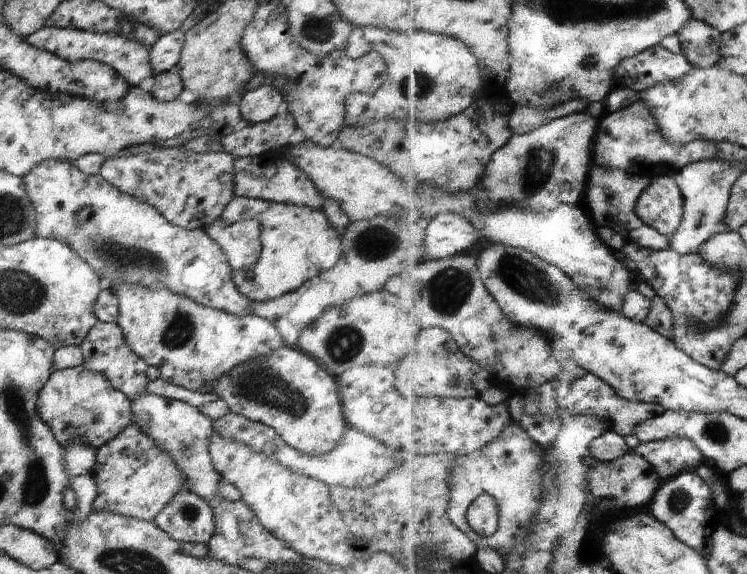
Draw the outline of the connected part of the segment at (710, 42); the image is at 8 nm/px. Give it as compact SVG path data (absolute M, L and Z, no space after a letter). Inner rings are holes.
M692 18L679 35L694 66L702 68L718 65L723 58L723 32L706 21Z

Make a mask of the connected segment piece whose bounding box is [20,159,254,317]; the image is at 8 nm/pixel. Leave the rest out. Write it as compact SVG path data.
M42 160L41 164L36 164L30 172L26 173L26 176L20 176L20 178L22 178L22 182L24 182L22 188L26 190L28 200L30 200L30 204L34 206L34 212L36 212L36 216L34 216L34 224L36 224L34 236L55 238L64 244L68 244L68 246L70 246L84 262L87 262L96 274L98 274L98 278L102 279L105 286L109 286L111 280L124 280L124 282L128 282L128 284L140 284L142 288L150 288L150 290L166 288L168 292L186 296L186 298L190 298L192 302L196 302L196 304L200 304L200 306L222 310L222 312L227 312L228 314L232 314L232 316L241 317L254 315L254 312L252 312L252 304L254 304L254 301L250 300L250 298L246 298L246 296L242 296L242 294L236 290L236 286L234 286L232 282L232 272L234 270L230 264L228 264L226 254L224 254L220 246L218 246L203 229L186 230L185 228L170 224L170 222L158 212L157 208L148 206L142 199L136 200L136 198L132 198L132 196L122 194L119 188L114 188L114 186L107 180L104 180L100 174L87 175L84 174L84 172L80 172L76 166L72 166L70 161Z

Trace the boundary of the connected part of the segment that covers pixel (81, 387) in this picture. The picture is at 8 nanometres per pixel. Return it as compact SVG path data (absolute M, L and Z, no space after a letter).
M83 365L54 370L38 392L36 412L42 422L48 424L56 442L63 449L70 440L78 440L99 449L112 438L116 438L132 421L131 400L102 376L84 368Z

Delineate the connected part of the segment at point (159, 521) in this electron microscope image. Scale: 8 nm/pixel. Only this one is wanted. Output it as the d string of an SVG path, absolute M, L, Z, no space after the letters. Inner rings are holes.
M180 490L153 520L170 538L181 543L207 543L216 533L212 508L202 497Z

